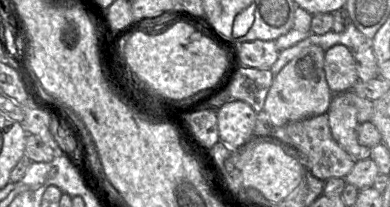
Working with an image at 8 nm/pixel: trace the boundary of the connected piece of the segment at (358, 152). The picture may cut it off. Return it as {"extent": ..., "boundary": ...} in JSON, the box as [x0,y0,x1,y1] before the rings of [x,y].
{"extent":[327,93,371,161],"boundary":[[[346,93],[334,94],[327,111],[329,127],[335,141],[355,161],[370,158],[371,148],[358,141],[356,107],[349,101]]]}

